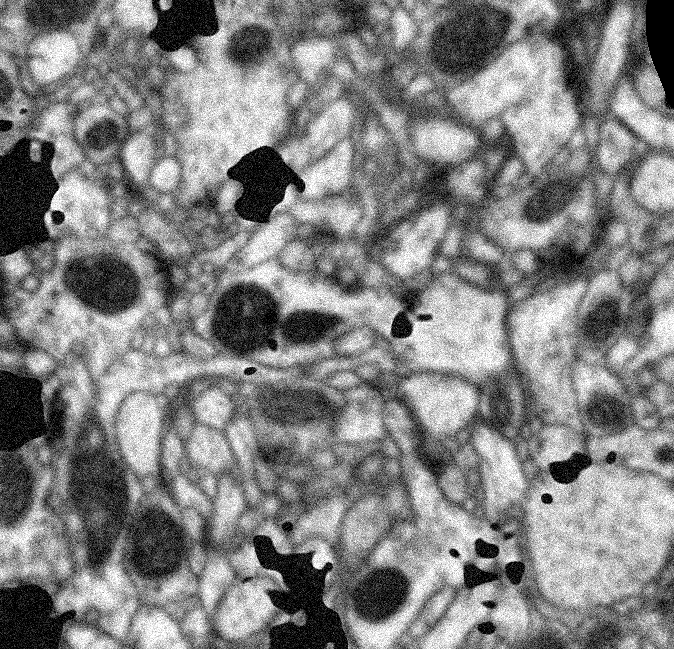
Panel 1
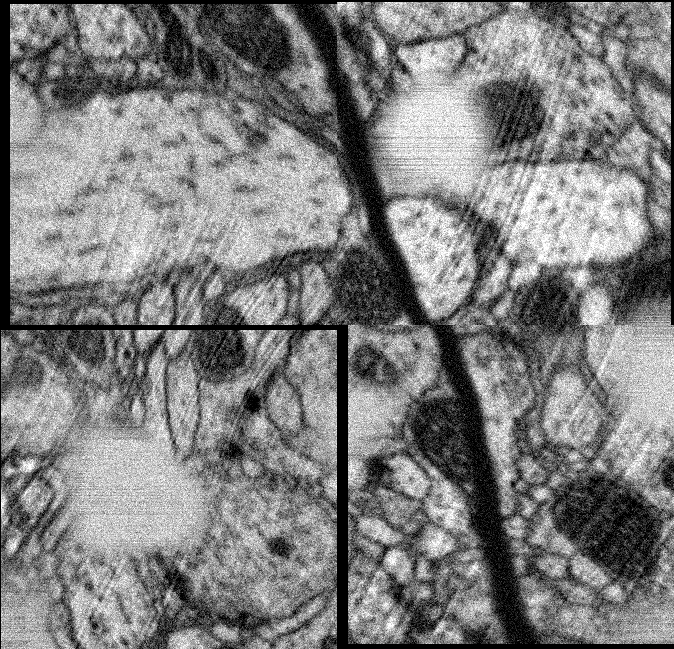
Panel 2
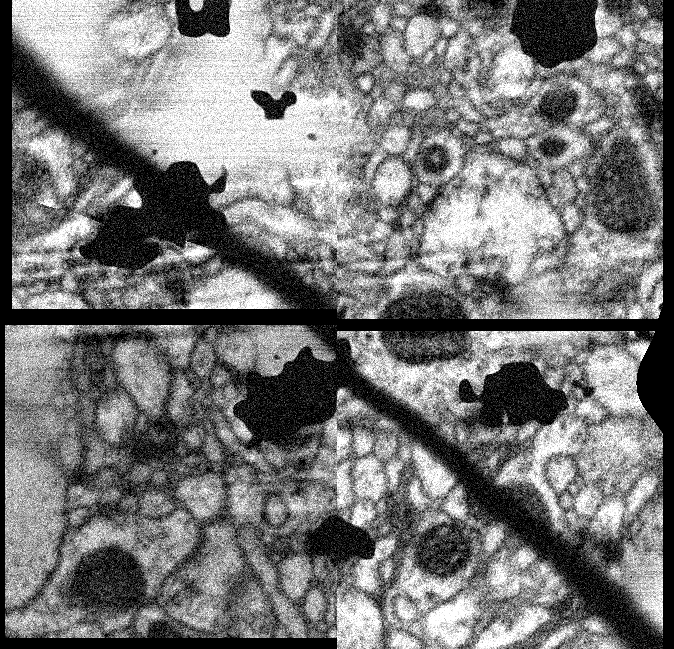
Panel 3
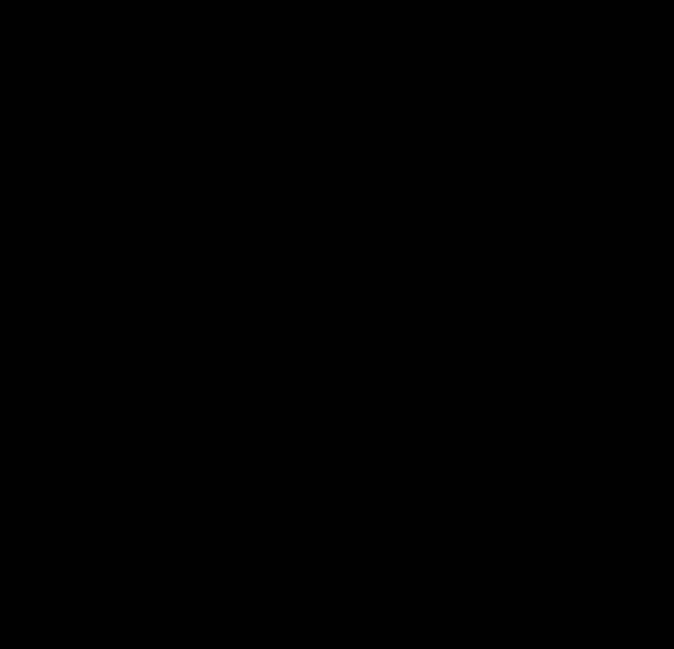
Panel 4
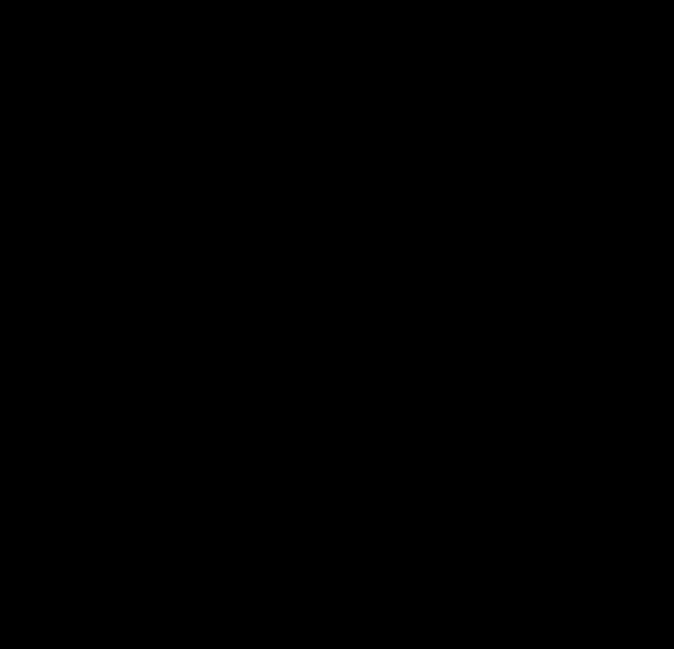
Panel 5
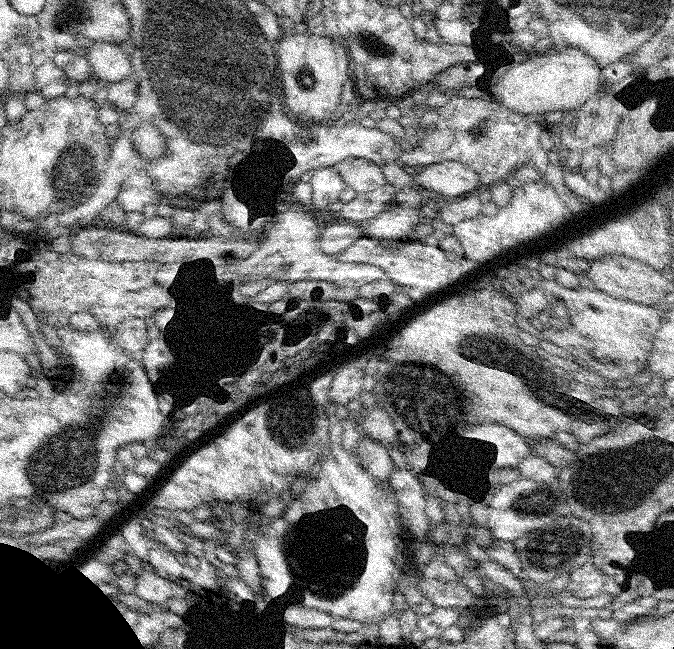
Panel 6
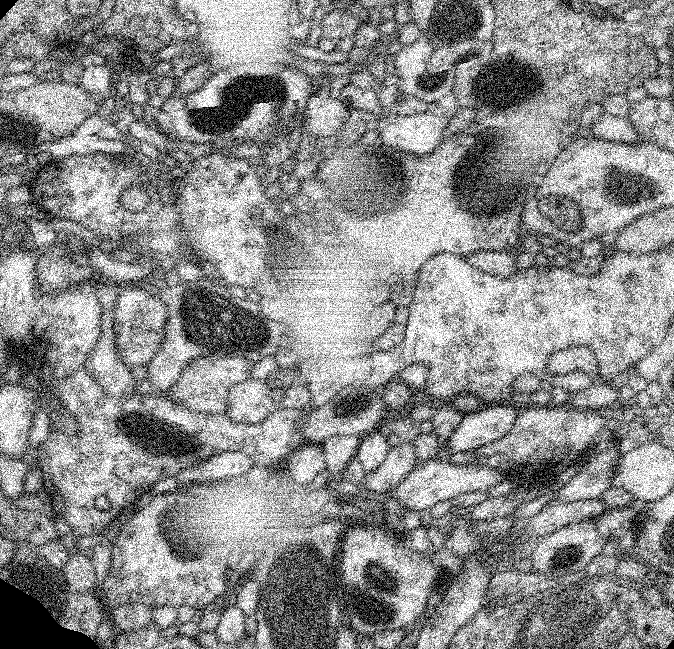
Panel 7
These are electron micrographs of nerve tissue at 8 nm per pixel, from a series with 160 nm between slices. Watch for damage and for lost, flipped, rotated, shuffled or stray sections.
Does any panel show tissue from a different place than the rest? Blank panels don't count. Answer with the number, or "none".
2

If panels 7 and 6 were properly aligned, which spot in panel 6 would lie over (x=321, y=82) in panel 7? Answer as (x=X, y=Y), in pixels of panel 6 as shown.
(x=389, y=555)

